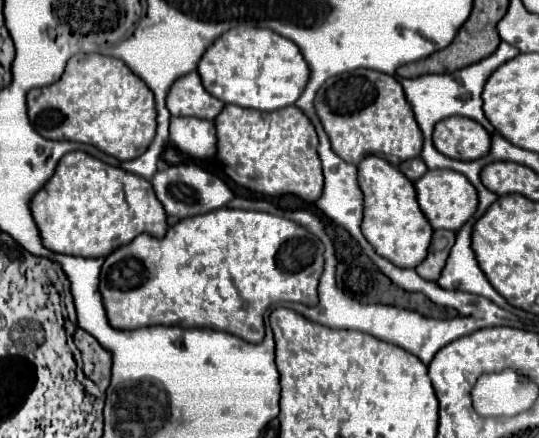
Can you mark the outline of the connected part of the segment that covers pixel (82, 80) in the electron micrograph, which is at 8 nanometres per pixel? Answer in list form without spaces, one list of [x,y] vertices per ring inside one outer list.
[[[99,53],[71,57],[59,81],[31,89],[27,93],[27,115],[41,137],[87,143],[119,161],[129,161],[145,153],[157,129],[151,89],[123,61]]]

